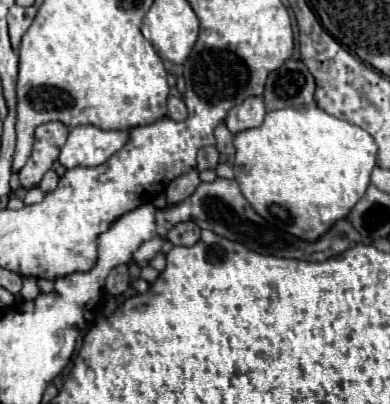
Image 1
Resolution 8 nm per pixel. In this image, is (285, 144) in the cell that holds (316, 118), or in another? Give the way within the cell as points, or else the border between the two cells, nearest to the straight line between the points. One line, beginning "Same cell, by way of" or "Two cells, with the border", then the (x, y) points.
Same cell, by way of (305, 138)

